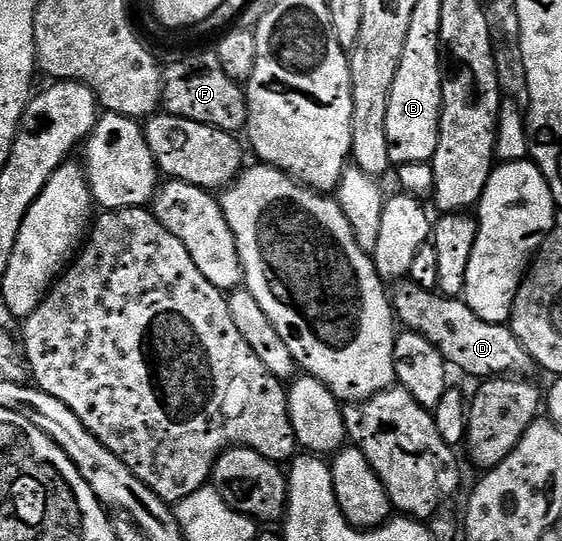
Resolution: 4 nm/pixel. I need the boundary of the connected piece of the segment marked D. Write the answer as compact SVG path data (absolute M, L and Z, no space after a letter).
M402 278L392 285L391 303L394 317L399 321L400 327L427 338L427 342L431 342L431 346L435 346L435 350L443 354L446 365L454 369L457 367L469 376L481 376L477 378L508 375L525 378L530 375L529 371L534 371L531 354L523 350L512 327L483 322L483 318L479 318L475 310L465 305L464 299L442 296L436 290L428 292L415 286L413 280Z

